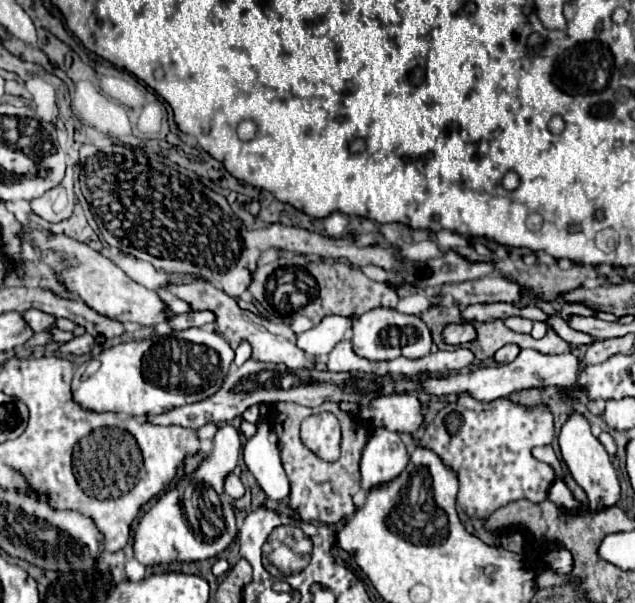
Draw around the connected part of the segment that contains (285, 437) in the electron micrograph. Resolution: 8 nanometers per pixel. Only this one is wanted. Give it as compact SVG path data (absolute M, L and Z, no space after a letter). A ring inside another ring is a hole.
M277 402L269 410L269 426L279 438L279 454L281 464L285 468L285 474L291 484L289 494L289 506L299 512L303 522L323 522L323 524L337 524L341 520L349 520L355 514L353 496L361 490L359 486L359 460L361 452L369 440L371 430L361 420L353 418L351 426L351 414L343 412L339 404L327 402L319 408L305 408L291 402ZM313 412L333 412L341 422L341 456L335 462L325 462L319 456L315 456L299 438L299 424L303 418L307 418Z

